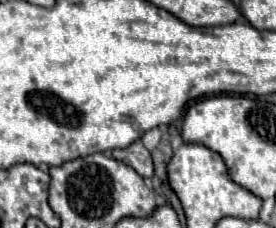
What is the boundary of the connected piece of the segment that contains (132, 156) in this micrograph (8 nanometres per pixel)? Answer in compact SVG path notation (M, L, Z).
M136 140L134 144L130 144L130 146L122 148L122 150L112 150L112 156L116 160L132 166L142 178L150 178L154 174L150 152L144 148L144 144L140 140Z

